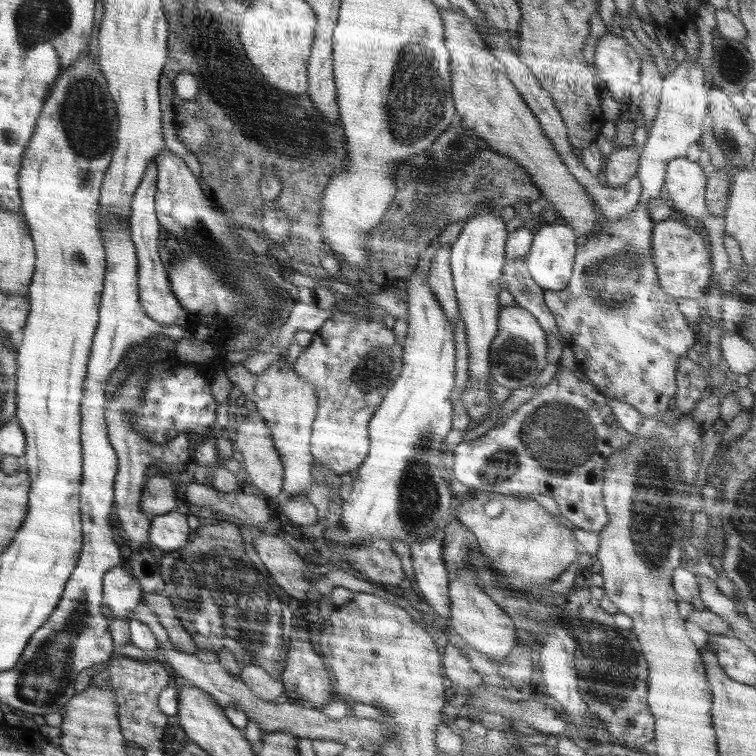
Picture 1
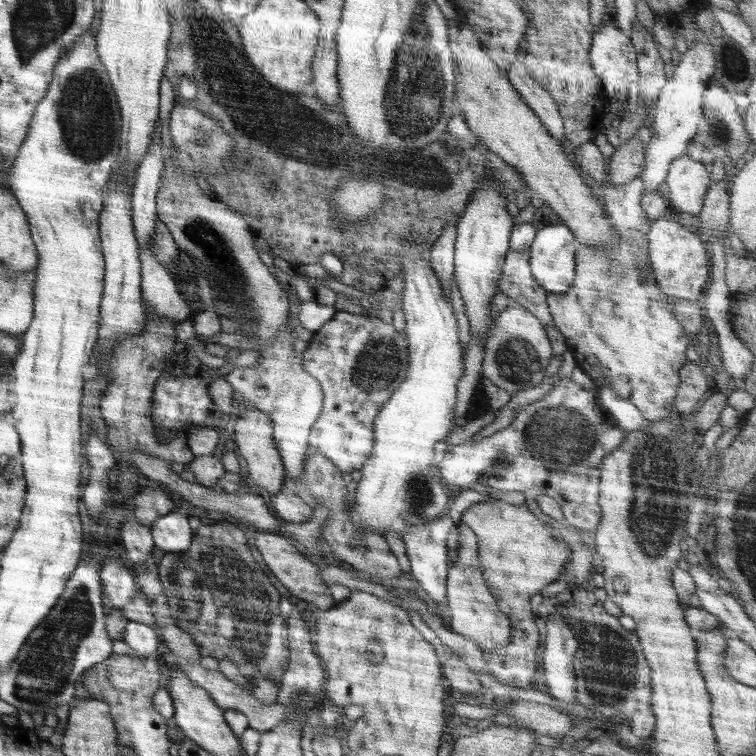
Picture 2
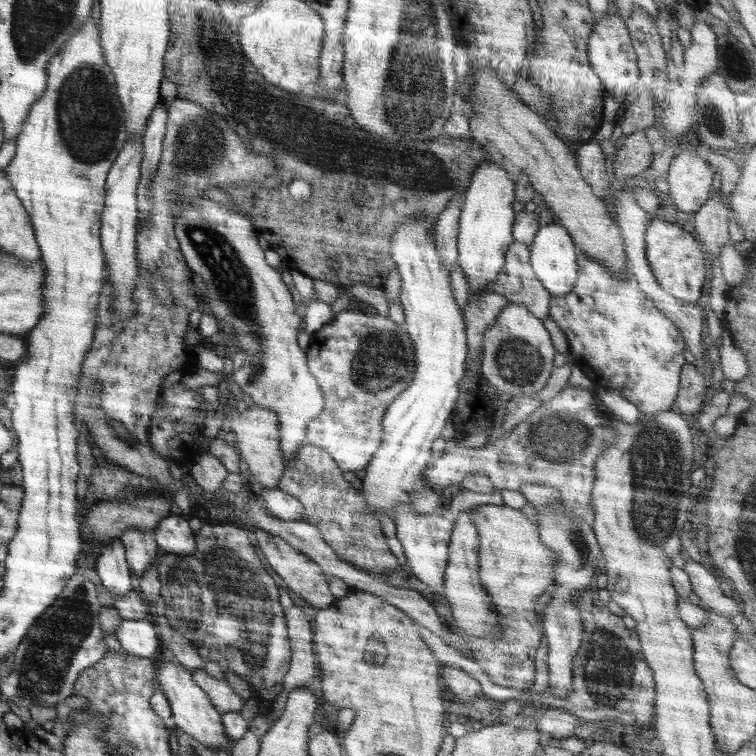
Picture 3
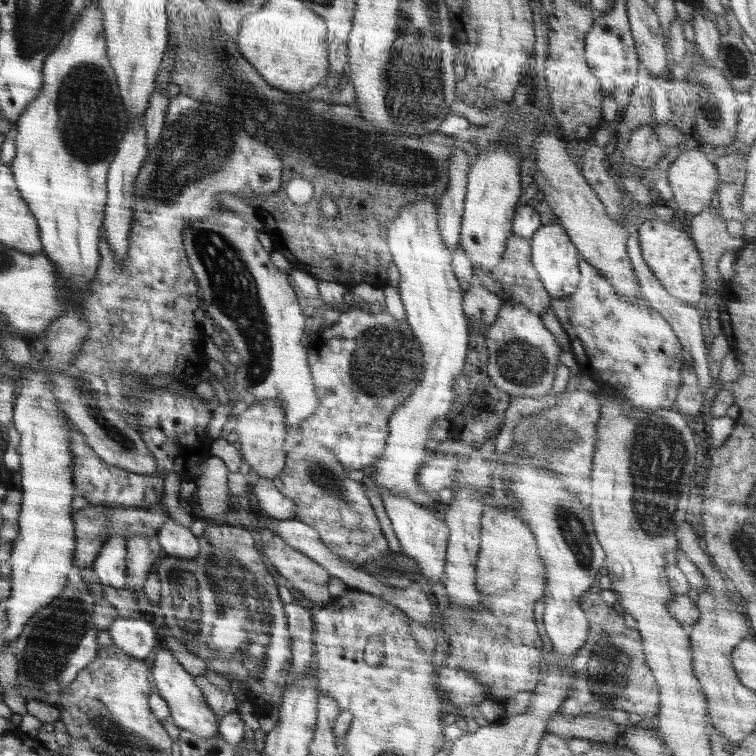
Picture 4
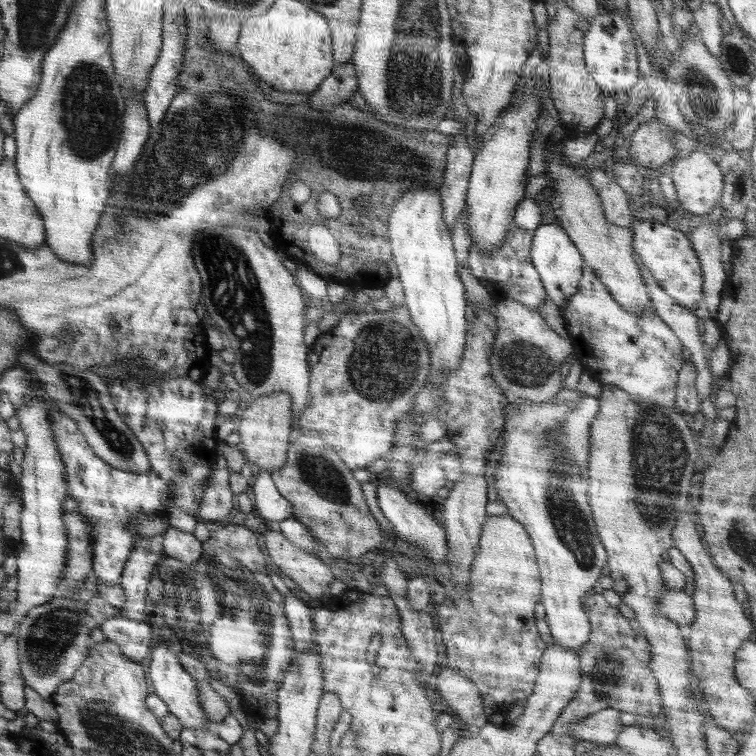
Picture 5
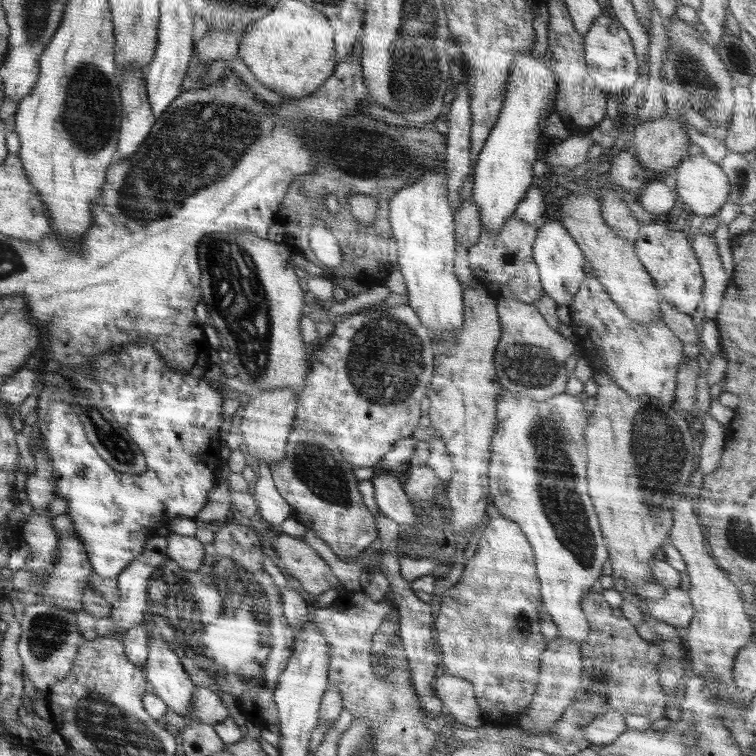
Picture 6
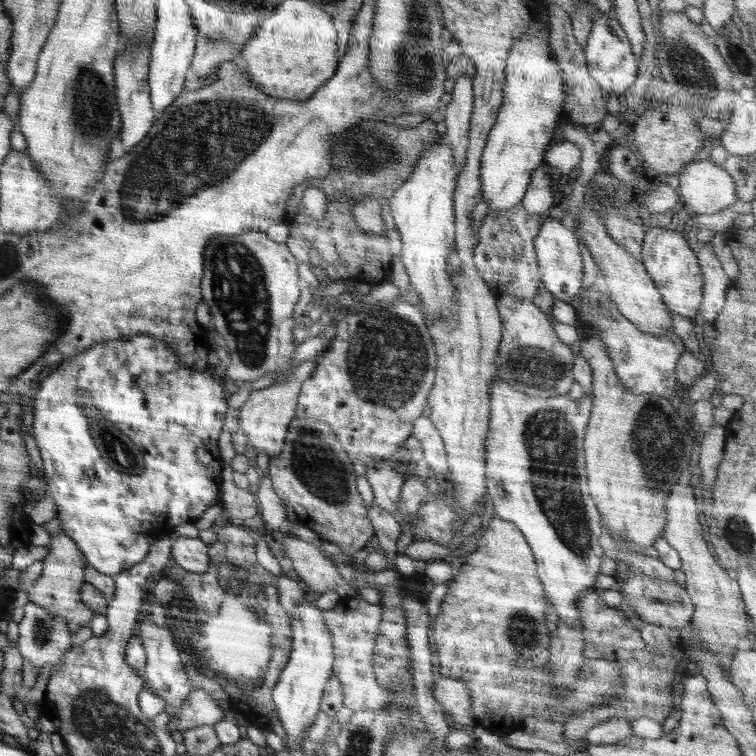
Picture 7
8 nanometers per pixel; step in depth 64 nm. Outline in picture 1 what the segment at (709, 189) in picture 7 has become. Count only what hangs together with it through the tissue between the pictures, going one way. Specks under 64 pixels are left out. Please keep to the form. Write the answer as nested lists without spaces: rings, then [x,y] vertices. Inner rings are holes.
[[[674,158],[666,168],[665,184],[672,207],[694,220],[706,215],[705,190],[708,175],[688,158]]]

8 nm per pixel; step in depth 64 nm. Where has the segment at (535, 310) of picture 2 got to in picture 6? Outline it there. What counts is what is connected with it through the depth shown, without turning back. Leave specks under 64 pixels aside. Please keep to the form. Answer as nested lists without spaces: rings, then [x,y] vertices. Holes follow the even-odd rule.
[[[514,214],[504,221],[499,233],[489,235],[482,231],[478,242],[466,249],[471,272],[492,297],[495,299],[512,297],[526,304],[534,304],[544,295],[539,268],[533,257],[533,242],[536,235],[535,225],[520,220]]]

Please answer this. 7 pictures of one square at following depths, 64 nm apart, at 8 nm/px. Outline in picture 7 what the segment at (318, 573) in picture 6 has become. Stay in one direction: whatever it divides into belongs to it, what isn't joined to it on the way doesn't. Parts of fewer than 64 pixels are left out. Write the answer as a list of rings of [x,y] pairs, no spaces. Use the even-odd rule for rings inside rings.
[[[284,535],[281,541],[292,567],[306,586],[320,594],[332,590],[345,598],[357,594],[340,576],[330,559],[314,544],[308,544],[292,535]]]

